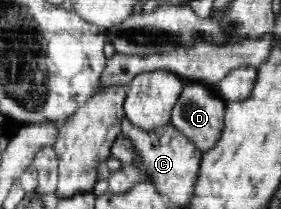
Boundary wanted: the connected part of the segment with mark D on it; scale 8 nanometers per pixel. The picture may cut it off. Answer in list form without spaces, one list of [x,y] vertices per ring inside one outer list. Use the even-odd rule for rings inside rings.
[[[187,81],[182,90],[171,110],[170,124],[187,136],[204,154],[220,140],[226,102],[215,93],[214,88],[203,82]]]

